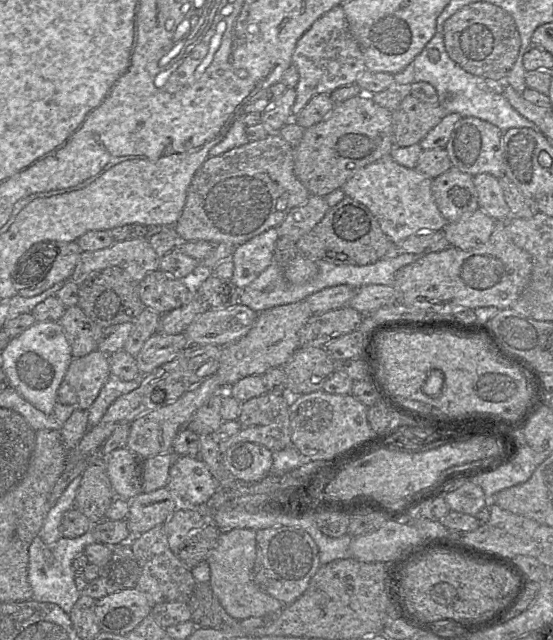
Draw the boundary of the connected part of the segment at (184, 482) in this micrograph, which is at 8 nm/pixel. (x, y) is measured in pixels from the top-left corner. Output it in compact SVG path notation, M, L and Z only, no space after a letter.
M179 456L170 469L166 487L180 504L205 505L219 484L200 458Z

